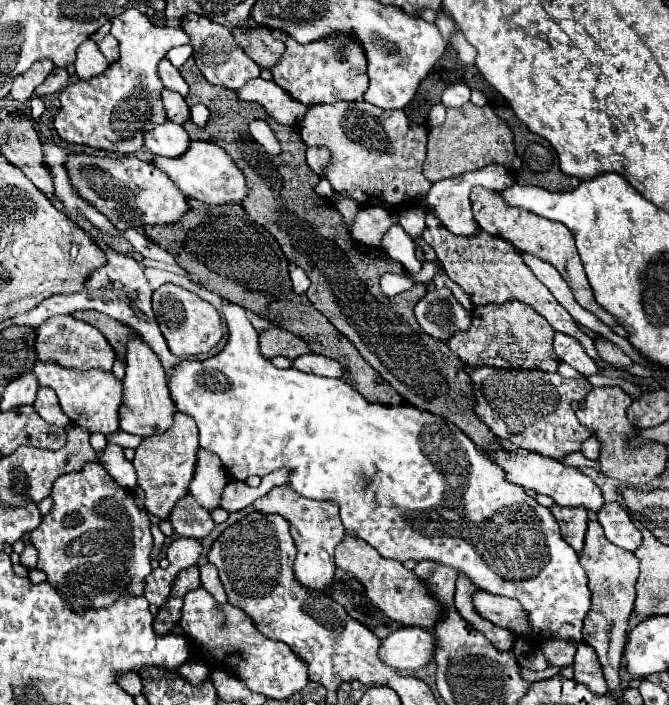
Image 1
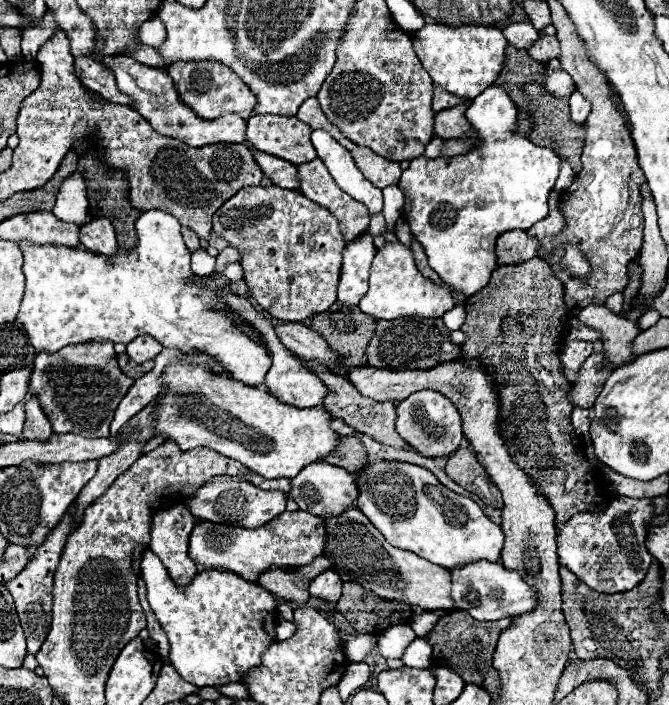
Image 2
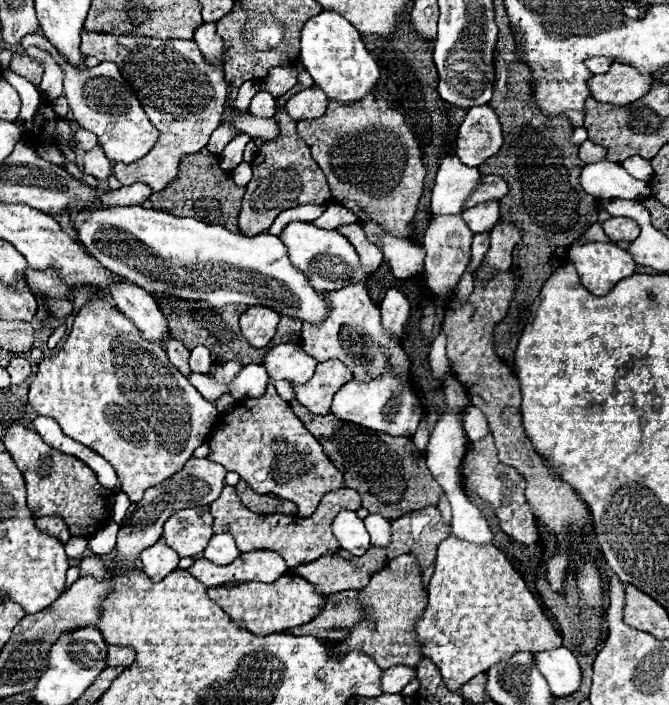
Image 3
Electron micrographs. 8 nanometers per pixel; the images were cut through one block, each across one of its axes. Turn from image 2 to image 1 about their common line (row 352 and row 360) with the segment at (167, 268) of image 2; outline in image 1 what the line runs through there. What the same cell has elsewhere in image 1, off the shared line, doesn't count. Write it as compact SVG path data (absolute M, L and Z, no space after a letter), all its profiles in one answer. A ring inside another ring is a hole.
M224 304L222 314L224 314L224 318L228 322L228 330L230 330L230 338L228 338L228 344L224 346L224 350L220 354L216 354L214 358L204 360L204 362L198 362L198 360L180 362L180 366L176 366L176 370L170 372L170 382L168 382L168 388L172 392L172 400L174 400L176 408L180 412L190 414L196 420L198 432L200 432L200 446L204 450L214 452L222 460L224 468L228 472L232 472L230 476L234 476L236 480L246 480L252 474L266 476L272 470L290 468L290 472L292 472L290 474L290 486L298 494L312 498L312 500L334 500L334 502L338 502L344 528L356 532L356 536L362 538L364 542L368 542L372 548L376 548L380 556L390 558L390 560L398 560L398 562L406 562L410 558L412 560L436 560L436 562L448 564L452 568L458 568L460 572L466 572L466 576L480 590L518 600L524 606L524 610L528 612L530 626L536 632L548 632L552 638L560 638L560 640L568 640L568 638L572 638L576 642L582 640L582 620L584 620L584 614L588 612L588 606L590 606L590 590L586 584L588 582L586 572L578 562L578 554L560 538L560 528L556 526L556 520L552 518L548 508L538 506L536 500L532 496L528 496L522 486L504 482L504 472L500 472L498 466L492 466L492 462L488 462L480 454L476 444L464 432L460 432L460 428L454 426L452 422L448 422L440 416L428 414L426 410L420 410L416 406L408 406L408 404L398 404L398 406L372 404L364 396L360 396L344 380L312 376L312 374L304 374L296 368L280 370L280 368L272 366L272 362L260 354L258 332L254 330L254 326L250 324L250 320L246 318L244 312L246 310L238 304Z

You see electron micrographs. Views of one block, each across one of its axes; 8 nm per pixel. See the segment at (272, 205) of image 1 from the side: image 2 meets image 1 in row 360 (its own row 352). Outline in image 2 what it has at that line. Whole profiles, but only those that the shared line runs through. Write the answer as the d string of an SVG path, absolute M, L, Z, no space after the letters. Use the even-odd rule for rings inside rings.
M396 318L378 320L376 334L368 344L366 358L370 366L382 370L428 370L442 362L452 362L460 358L460 346L450 342L450 330L444 326L442 318Z

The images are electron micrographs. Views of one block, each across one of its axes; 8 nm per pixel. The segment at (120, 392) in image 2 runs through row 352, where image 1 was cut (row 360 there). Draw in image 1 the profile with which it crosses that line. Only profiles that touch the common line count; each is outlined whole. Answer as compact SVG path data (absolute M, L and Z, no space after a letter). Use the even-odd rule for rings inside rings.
M56 316L36 328L36 358L40 362L56 362L62 368L72 368L80 372L92 368L112 372L116 354L108 340L94 326L72 316Z

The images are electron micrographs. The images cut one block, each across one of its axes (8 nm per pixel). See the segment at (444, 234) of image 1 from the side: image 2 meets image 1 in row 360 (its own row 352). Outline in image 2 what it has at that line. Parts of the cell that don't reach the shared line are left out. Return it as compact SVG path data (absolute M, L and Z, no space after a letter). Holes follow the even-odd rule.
M594 352L580 368L578 372L578 380L576 384L572 384L568 400L574 406L582 406L582 408L592 408L592 404L596 402L596 396L600 392L600 388L604 386L604 380L608 378L608 372L612 368L618 366L608 366L608 362L604 362L602 354Z

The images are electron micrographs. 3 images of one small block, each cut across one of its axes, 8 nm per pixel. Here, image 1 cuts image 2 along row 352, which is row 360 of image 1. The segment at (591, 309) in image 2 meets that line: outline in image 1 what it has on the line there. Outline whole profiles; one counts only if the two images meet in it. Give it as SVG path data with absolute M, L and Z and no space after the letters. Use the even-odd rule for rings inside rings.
M596 338L596 340L594 340L594 346L596 346L600 358L602 358L608 366L612 366L612 368L628 368L628 366L632 366L632 360L628 358L628 354L624 354L624 350L618 348L616 344L612 344L610 340L606 340L606 338Z

